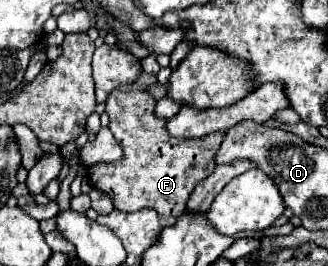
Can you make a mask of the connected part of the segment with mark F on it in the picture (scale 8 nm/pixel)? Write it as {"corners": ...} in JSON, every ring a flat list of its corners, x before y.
{"corners":[[142,73,138,81,114,89,106,101,110,115,110,131,122,147,122,159,114,163,96,163,88,169,90,183,104,191,120,211,138,211,142,207,156,209,160,215,180,217,194,187,214,171,214,149,222,143,224,133,212,133,200,139,176,139,164,129,166,119,154,115,156,101,148,95,148,87,156,83,156,75]]}

